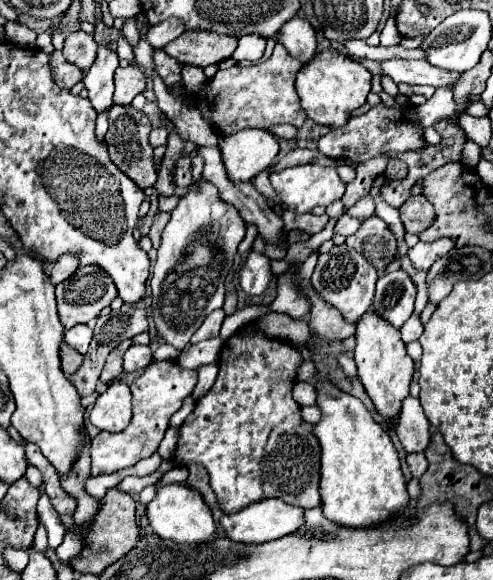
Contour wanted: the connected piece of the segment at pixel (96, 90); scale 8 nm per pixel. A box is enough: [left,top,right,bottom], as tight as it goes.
[84,40,118,112]

